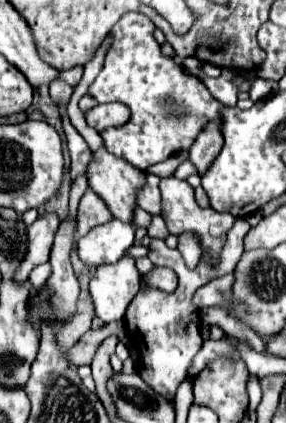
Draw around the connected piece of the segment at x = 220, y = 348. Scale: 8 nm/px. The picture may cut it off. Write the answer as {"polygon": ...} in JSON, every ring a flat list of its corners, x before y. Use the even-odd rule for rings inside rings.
{"polygon":[[208,339,204,345,202,345,202,349,196,353,196,357,194,357,194,361,192,361,192,367,188,369,188,377,196,377,208,363,212,363,216,357,220,357,220,355,236,355,236,357,240,357,238,355,238,351,232,347,232,345,228,345,226,343,226,339,220,339,220,341,212,341,212,339]]}

